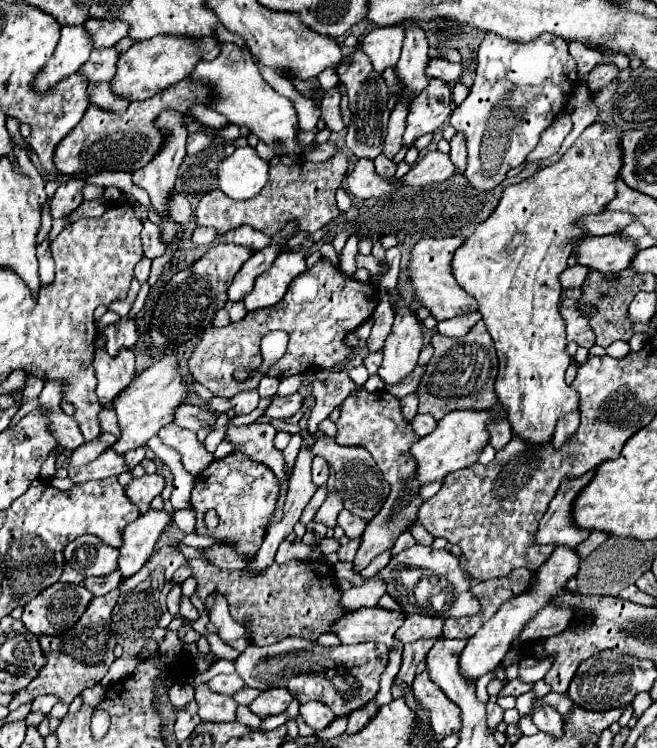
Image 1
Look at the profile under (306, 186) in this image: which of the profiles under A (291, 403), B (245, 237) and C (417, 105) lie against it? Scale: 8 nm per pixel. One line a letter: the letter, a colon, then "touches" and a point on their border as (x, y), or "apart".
A: apart
B: touches (253, 228)
C: apart

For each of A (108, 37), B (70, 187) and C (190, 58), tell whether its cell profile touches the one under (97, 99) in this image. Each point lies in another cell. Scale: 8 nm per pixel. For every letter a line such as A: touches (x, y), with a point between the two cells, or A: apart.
A: apart
B: apart
C: touches (115, 95)

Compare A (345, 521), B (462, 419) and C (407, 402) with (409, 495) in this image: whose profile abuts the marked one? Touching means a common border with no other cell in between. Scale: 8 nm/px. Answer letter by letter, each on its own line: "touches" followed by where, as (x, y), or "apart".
A: touches (363, 531)
B: touches (415, 463)
C: touches (402, 412)

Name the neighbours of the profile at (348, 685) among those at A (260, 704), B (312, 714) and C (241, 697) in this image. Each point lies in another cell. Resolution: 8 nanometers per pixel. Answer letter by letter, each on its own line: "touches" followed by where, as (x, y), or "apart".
A: touches (280, 686)
B: touches (321, 702)
C: touches (253, 687)

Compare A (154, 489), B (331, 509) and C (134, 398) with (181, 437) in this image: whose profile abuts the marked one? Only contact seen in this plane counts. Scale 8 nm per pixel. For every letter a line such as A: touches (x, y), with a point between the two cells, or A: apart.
A: apart
B: apart
C: touches (163, 426)

